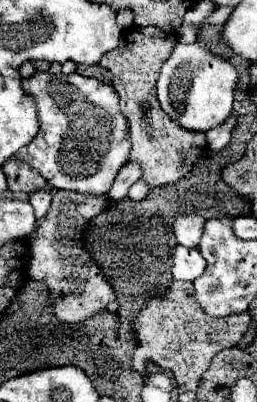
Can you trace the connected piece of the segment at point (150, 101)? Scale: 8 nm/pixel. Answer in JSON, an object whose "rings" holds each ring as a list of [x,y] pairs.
{"rings":[[[133,26],[129,30],[129,36],[131,42],[127,42],[127,46],[117,46],[109,54],[105,54],[101,58],[101,66],[113,72],[113,88],[121,98],[121,112],[129,122],[129,130],[131,130],[129,162],[141,164],[143,170],[141,180],[145,180],[149,188],[165,186],[169,182],[177,182],[179,178],[189,174],[189,170],[193,170],[195,162],[199,160],[199,156],[207,146],[207,140],[205,134],[201,132],[189,132],[177,126],[161,110],[157,102],[155,84],[163,62],[169,58],[173,46],[177,44],[177,38],[153,26],[149,28]]]}

